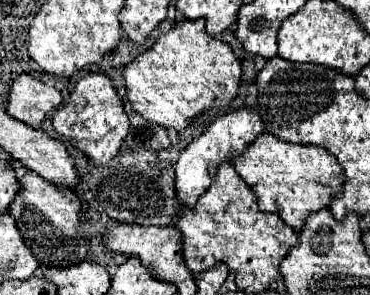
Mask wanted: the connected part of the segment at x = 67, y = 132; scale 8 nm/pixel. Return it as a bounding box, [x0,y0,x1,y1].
[53,72,129,166]

